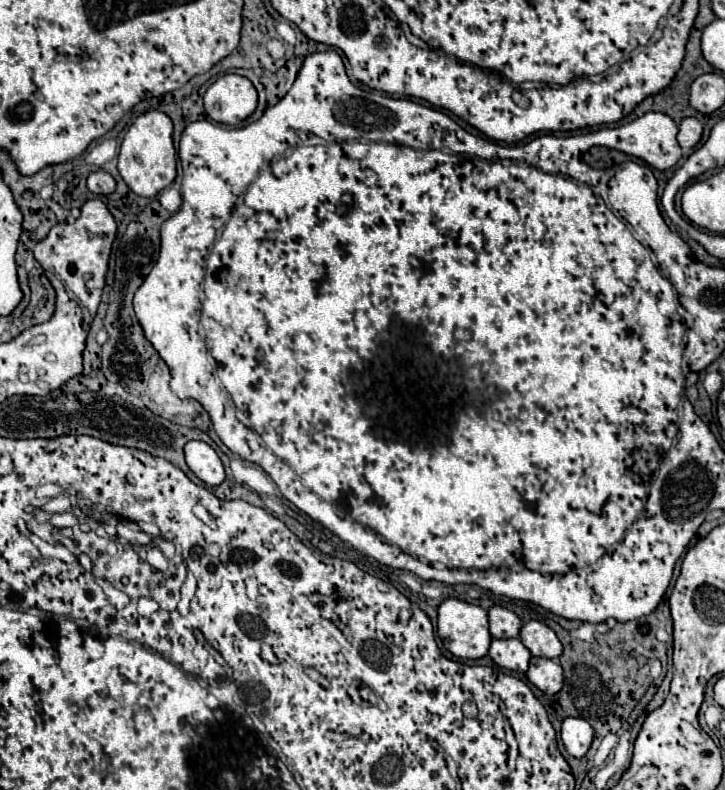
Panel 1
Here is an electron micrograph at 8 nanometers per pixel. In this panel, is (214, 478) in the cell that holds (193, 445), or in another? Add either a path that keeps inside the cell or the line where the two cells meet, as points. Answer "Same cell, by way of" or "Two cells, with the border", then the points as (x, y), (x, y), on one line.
Same cell, by way of (212, 478)

